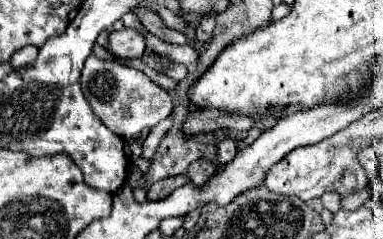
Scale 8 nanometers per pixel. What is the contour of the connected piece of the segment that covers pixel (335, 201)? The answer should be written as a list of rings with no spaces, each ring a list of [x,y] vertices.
[[[325,192],[321,196],[321,202],[323,202],[325,210],[329,210],[331,214],[335,214],[341,208],[341,194],[337,194],[337,192]]]

